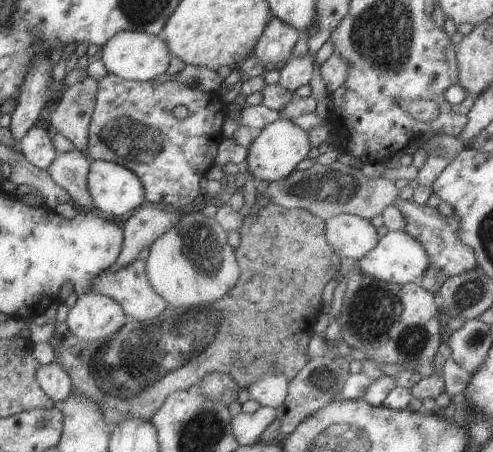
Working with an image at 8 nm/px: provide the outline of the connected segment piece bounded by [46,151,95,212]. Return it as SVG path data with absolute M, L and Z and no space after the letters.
M81 151L57 153L51 164L47 166L46 171L50 174L53 182L70 196L71 202L95 212L86 185L89 163L89 158Z

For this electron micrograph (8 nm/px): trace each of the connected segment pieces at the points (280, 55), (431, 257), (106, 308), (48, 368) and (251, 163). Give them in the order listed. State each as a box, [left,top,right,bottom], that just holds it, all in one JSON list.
[[253,16,301,64],[393,197,477,294],[64,290,131,341],[35,362,73,406],[243,119,311,183]]

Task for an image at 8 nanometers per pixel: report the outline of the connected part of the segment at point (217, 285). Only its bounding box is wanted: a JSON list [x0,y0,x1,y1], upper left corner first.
[144,209,239,307]

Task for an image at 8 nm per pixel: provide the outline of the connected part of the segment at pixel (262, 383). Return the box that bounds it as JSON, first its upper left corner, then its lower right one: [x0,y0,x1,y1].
[246,372,287,409]

